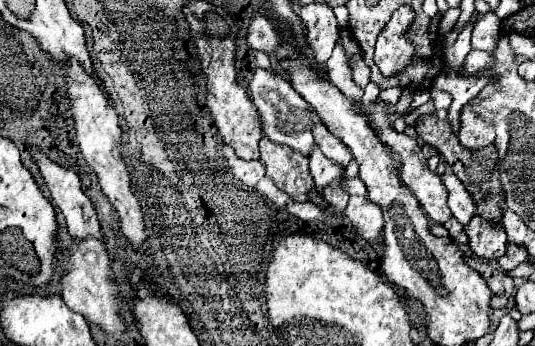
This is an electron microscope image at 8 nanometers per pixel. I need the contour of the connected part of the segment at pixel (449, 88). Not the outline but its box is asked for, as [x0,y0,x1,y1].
[434,67,496,133]

